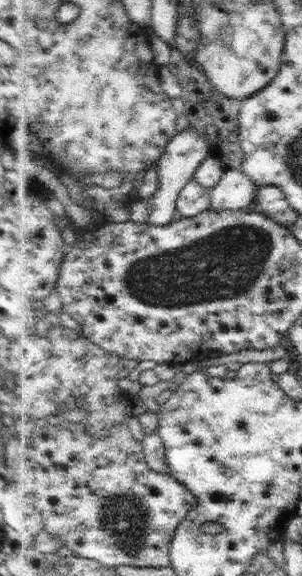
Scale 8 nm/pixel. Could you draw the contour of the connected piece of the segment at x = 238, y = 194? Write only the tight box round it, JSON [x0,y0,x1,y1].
[212,168,260,210]

